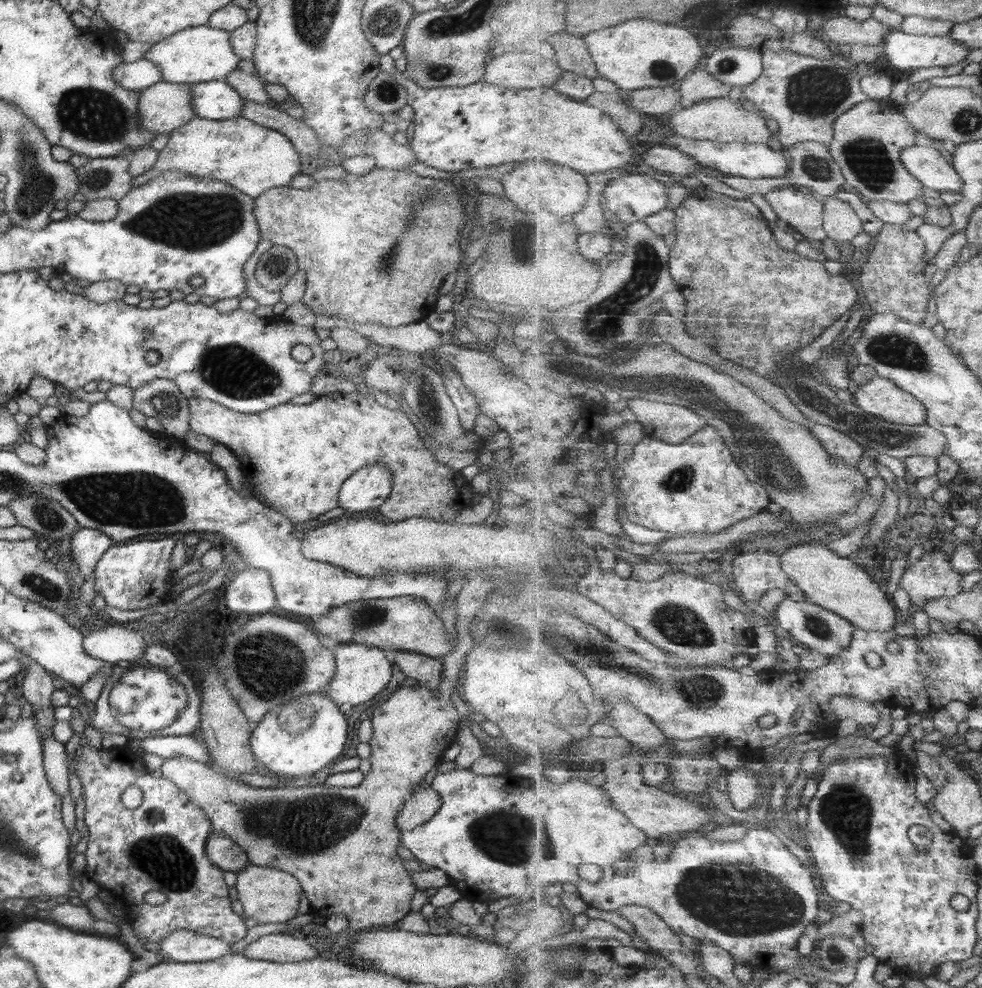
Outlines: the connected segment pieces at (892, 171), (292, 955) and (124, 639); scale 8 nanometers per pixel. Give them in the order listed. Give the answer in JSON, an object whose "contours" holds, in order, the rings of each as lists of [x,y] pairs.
{"contours":[[[[868,98],[844,112],[834,122],[834,139],[831,144],[828,144],[830,153],[839,164],[846,182],[853,186],[864,200],[906,203],[909,200],[919,199],[923,195],[924,184],[916,176],[913,176],[901,161],[901,151],[908,146],[919,143],[922,138],[913,128],[911,122],[907,120],[902,110],[897,110],[897,106],[893,107],[893,102],[890,99],[882,102]]],[[[269,933],[244,947],[242,955],[251,960],[266,960],[275,963],[303,962],[319,956],[303,938],[285,933]]],[[[113,621],[84,636],[82,641],[85,654],[113,665],[119,660],[141,658],[147,648],[141,635]]]]}

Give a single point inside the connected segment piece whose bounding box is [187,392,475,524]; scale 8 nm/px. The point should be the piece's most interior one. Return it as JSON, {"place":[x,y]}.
{"place":[294,458]}

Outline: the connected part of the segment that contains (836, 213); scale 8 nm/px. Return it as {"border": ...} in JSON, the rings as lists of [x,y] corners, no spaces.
{"border":[[[834,195],[826,197],[823,202],[826,206],[824,226],[828,237],[832,238],[837,245],[841,242],[853,244],[854,238],[863,232],[863,224],[855,214],[855,210]]]}

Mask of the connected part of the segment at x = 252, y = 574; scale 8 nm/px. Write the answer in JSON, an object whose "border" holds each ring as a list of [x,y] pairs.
{"border":[[[245,567],[225,587],[225,606],[233,614],[255,616],[269,612],[276,605],[268,574],[263,569]]]}

